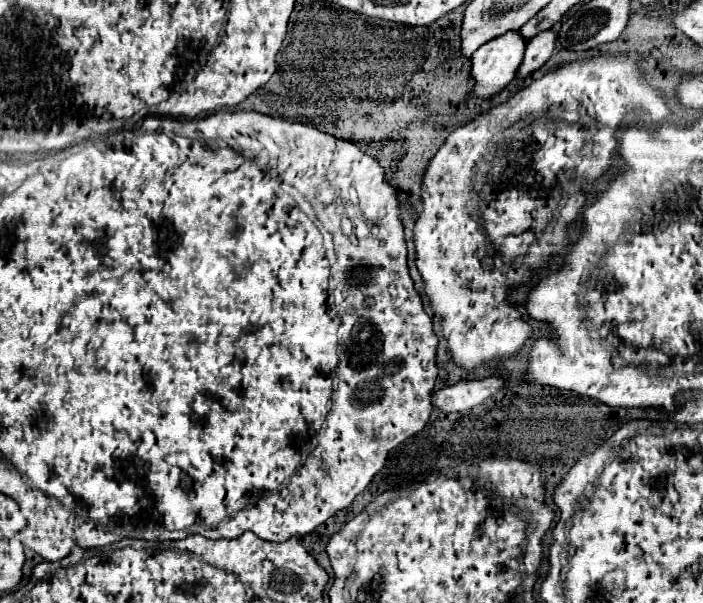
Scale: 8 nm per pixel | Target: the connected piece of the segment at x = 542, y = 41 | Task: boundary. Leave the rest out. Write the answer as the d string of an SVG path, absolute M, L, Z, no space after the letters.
M542 31L534 39L530 39L516 77L526 79L530 73L538 71L550 59L554 45L556 45L556 33L554 31Z

